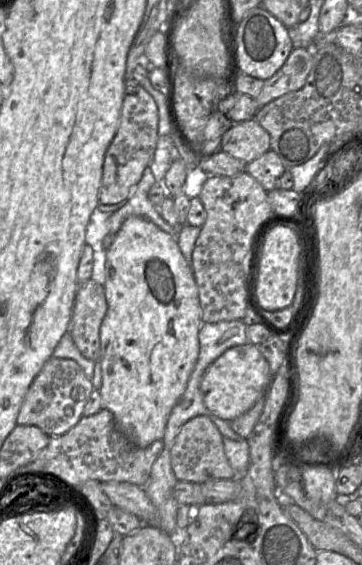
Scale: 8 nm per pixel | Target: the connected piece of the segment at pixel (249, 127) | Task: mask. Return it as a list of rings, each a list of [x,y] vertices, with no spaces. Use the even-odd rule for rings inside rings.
[[[256,119],[234,123],[221,137],[221,150],[249,163],[270,149],[270,135]]]

